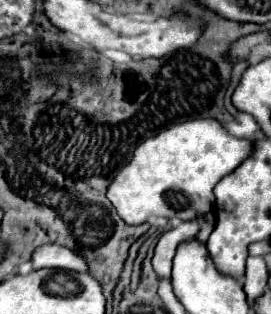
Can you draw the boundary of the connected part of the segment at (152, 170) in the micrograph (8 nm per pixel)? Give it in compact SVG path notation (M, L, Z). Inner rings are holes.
M184 119L184 123L166 125L156 137L138 145L132 161L110 183L108 199L128 225L142 225L150 215L190 221L212 211L214 185L248 155L252 155L252 139L230 135L218 119ZM170 193L176 197L176 207L170 203Z

